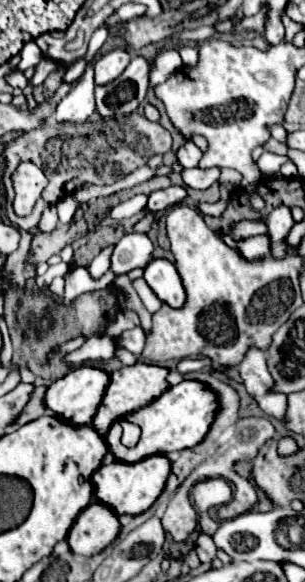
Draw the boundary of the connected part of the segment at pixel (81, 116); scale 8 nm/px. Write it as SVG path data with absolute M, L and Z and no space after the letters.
M87 67L81 81L63 97L63 101L57 105L55 119L59 123L73 121L83 123L95 113L95 93L93 93L93 69Z

